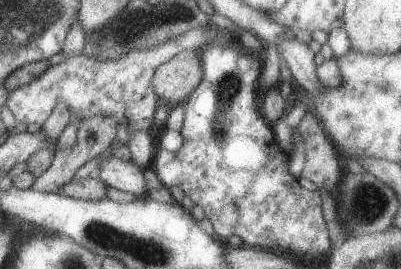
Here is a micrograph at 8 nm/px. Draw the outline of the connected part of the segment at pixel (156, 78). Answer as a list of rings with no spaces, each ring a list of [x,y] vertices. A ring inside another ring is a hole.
[[[180,51],[157,66],[151,83],[162,104],[174,107],[184,103],[203,77],[199,51]]]

